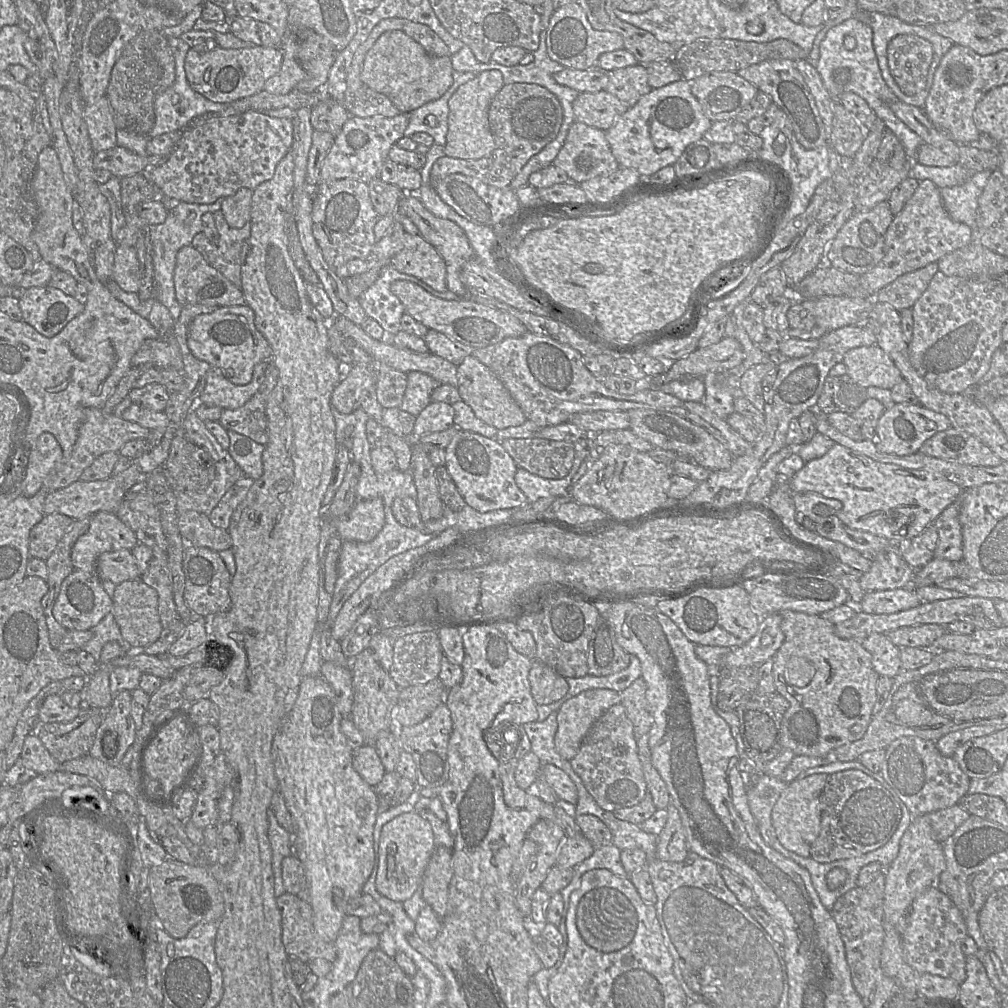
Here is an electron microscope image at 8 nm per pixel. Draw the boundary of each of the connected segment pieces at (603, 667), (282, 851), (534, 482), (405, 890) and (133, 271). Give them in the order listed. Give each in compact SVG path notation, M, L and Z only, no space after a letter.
M600 616L589 641L587 675L609 676L626 669L629 663L630 654L617 643L611 625Z
M270 807L268 809L267 816L269 822L268 837L272 849L272 869L274 873L274 886L276 890L275 897L277 898L285 893L281 864L285 857L294 854L293 836L278 823Z
M575 457L569 473L561 479L545 479L518 468L515 482L526 496L527 502L534 502L539 498L554 496L562 498L570 495L571 481L580 468L583 460Z
M403 813L387 822L380 836L377 891L396 902L404 902L411 898L421 886L424 872L435 848L432 827L420 813Z
M117 245L112 269L112 280L125 292L138 292L140 270L134 246Z

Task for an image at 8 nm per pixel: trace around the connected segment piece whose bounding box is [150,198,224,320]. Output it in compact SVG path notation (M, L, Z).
M219 198L211 204L176 202L168 211L163 223L150 226L154 266L154 299L158 300L170 311L174 320L178 318L181 308L175 296L173 279L177 252L182 247L191 245L193 237L203 229L202 215L206 212L214 213L220 210L223 199Z

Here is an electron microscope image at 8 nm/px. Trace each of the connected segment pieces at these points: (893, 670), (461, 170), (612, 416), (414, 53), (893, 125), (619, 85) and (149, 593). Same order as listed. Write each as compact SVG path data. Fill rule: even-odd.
M873 633L861 641L872 656L872 665L879 676L894 678L902 670L900 648L886 634Z
M532 83L504 84L495 95L488 109L488 123L492 133L495 149L488 155L476 160L458 159L448 156L438 158L431 169L429 185L433 188L450 174L463 174L497 188L510 188L514 177L531 157L538 154L558 135L563 122L563 108L558 98L546 88Z
M623 411L577 413L570 417L569 422L592 435L602 431L630 429L628 413Z
M401 30L386 31L366 53L360 78L372 90L385 95L402 113L442 97L453 84L449 56L432 56Z
M852 17L830 28L820 44L819 58L815 67L832 100L839 100L843 92L853 92L861 96L876 116L883 121L886 131L893 132L900 140L907 157L912 162L916 161L917 152L923 144L923 140L900 120L890 108L890 104L898 101L898 99L882 77L873 46L873 31L869 24ZM848 35L856 39L856 47L853 50L847 50L844 46L844 38ZM840 70L847 70L850 75L849 81L843 85L837 83L837 73Z
M637 63L633 66L608 71L607 75L608 83L605 90L628 107L635 105L643 95L652 90L648 84L646 65Z
M140 578L117 584L112 602L111 613L119 626L124 643L132 650L143 650L160 637L163 627L158 613L158 594Z

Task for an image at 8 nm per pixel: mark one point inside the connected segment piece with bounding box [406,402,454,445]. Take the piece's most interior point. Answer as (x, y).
(438, 416)

